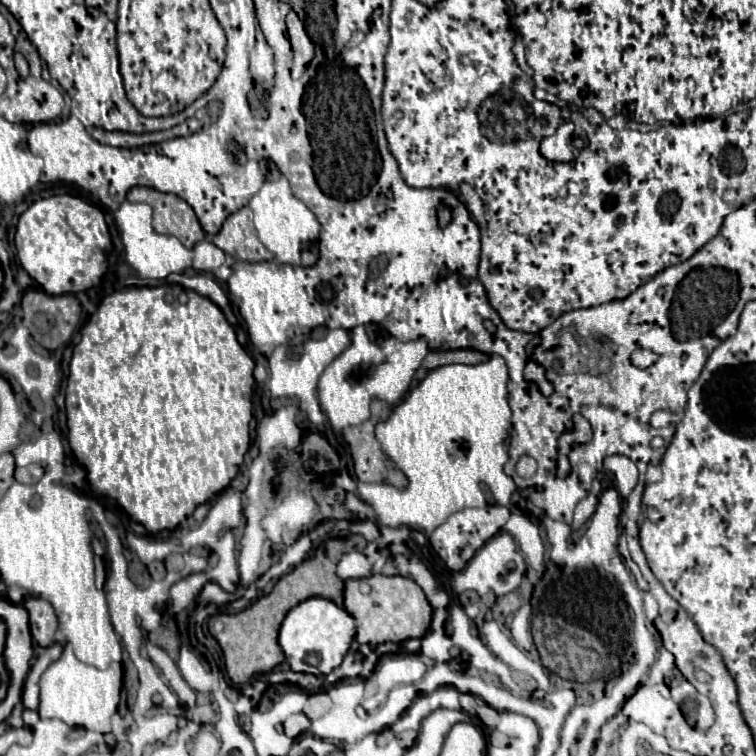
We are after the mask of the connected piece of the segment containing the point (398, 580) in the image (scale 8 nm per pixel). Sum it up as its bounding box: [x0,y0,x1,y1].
[344,576,432,644]

